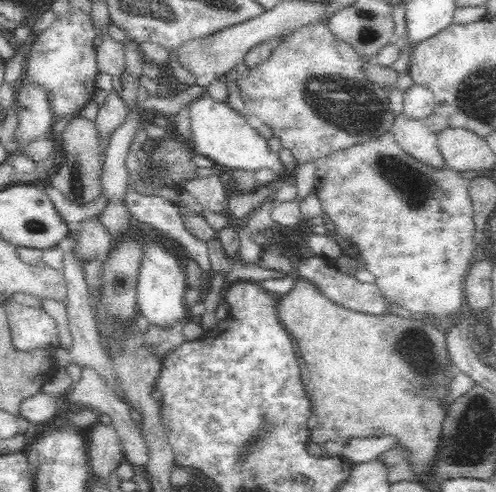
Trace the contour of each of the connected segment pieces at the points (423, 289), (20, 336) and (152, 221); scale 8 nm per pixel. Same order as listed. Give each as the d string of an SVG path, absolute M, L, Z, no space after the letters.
M391 132L382 134L379 137L370 137L362 142L356 143L342 150L336 150L326 156L317 158L314 161L315 166L315 196L321 203L321 208L325 215L333 222L335 232L349 238L356 244L360 252L358 257L363 261L364 268L368 269L375 276L373 281L378 285L382 296L387 300L387 304L397 304L405 308L410 314L425 313L426 316L439 315L448 318L460 308L460 304L464 302L464 280L468 271L468 266L472 262L472 257L478 252L474 244L475 222L473 219L472 201L468 195L468 186L470 186L469 178L464 178L461 171L443 168L432 168L413 156L410 156L394 138Z
M6 301L3 308L11 329L12 345L16 349L25 351L62 346L57 322L44 308L32 308L18 301Z
M132 187L124 194L124 204L134 221L150 225L166 237L184 246L190 257L196 260L209 280L214 271L210 267L208 246L182 226L180 209L175 202L160 196L148 196L135 192Z

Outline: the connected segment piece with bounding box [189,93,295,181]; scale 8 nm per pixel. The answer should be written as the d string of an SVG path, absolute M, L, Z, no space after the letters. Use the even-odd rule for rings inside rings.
M204 93L197 100L189 103L189 107L192 146L197 154L212 159L218 169L251 170L252 172L270 170L274 179L279 181L288 179L291 175L295 166L286 167L280 161L278 152L270 151L268 139L251 128L246 118L228 106L226 101L216 101Z

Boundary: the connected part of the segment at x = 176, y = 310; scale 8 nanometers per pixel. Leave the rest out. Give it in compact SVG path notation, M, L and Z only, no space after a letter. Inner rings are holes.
M160 239L150 240L144 246L144 256L138 268L138 284L136 286L136 302L139 312L147 318L149 324L158 328L169 328L188 316L188 308L184 302L187 283L184 266L179 263L174 254L160 242Z

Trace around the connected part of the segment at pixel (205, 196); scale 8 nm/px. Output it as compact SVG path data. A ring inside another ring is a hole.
M219 173L205 177L196 176L185 180L181 186L202 205L203 209L215 213L224 212L227 204L227 194Z

